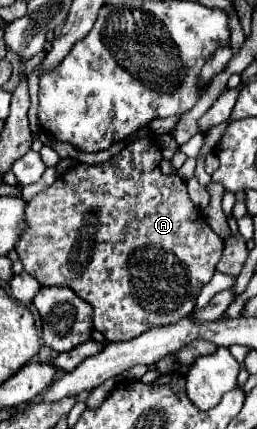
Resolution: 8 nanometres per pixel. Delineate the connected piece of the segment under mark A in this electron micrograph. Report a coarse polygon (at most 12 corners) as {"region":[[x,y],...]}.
{"region":[[154,136],[76,164],[16,242],[108,342],[190,316],[224,240]]}

